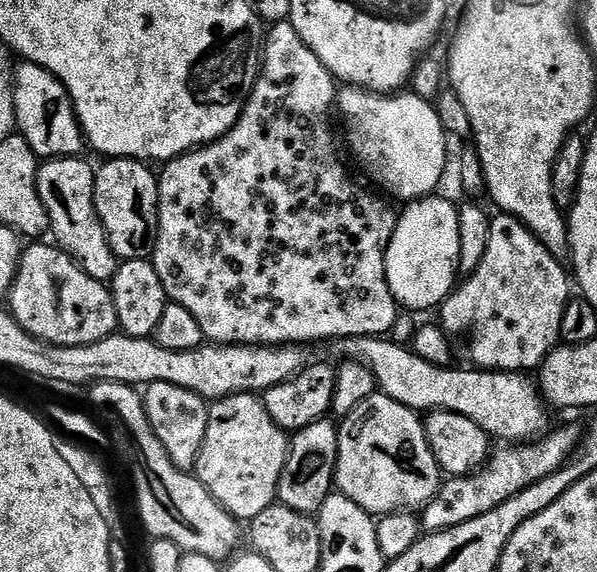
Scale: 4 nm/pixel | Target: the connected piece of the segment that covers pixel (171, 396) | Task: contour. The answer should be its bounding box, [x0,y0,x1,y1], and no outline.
[142,382,209,473]

